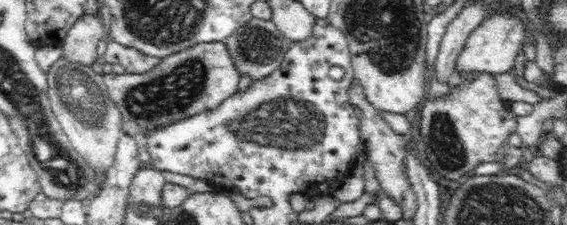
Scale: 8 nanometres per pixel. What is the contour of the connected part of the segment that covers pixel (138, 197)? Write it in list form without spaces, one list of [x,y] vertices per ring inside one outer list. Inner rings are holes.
[[[138,168],[130,185],[130,200],[135,206],[149,205],[158,208],[162,204],[162,191],[166,184],[161,171]]]

